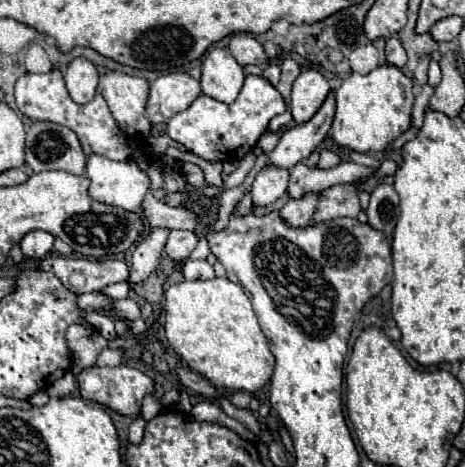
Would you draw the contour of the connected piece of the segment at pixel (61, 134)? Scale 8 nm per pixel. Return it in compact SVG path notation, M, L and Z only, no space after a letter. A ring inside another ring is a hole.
M31 123L25 137L25 163L35 171L61 169L73 175L85 173L87 157L83 155L77 135L55 123Z

